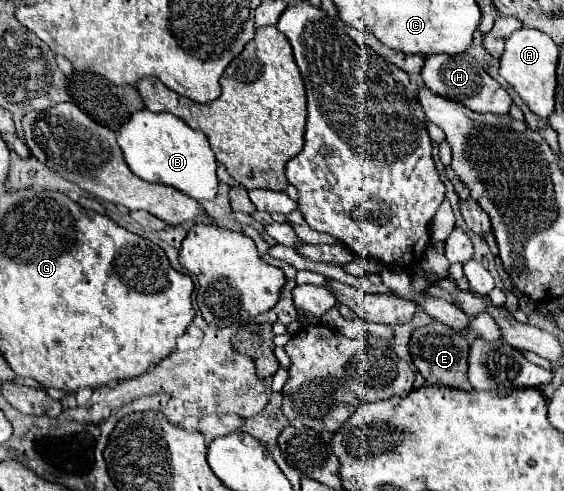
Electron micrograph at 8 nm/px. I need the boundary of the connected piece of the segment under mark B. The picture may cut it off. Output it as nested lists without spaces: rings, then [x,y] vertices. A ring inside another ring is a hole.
[[[147,109],[137,111],[119,131],[117,143],[121,147],[127,167],[149,183],[169,185],[189,195],[195,201],[211,201],[217,193],[217,161],[209,147],[207,137],[191,129],[183,119],[171,113],[151,113]]]

